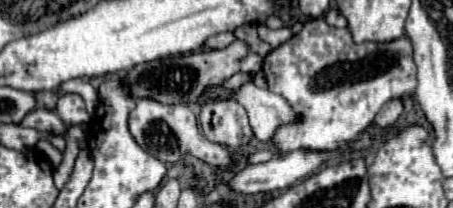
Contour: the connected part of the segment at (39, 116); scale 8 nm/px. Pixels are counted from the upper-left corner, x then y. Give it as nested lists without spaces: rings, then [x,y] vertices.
[[[31,110],[25,116],[25,122],[19,122],[19,126],[23,128],[35,128],[35,130],[43,130],[43,132],[51,132],[51,134],[63,134],[67,130],[67,124],[51,110]]]

